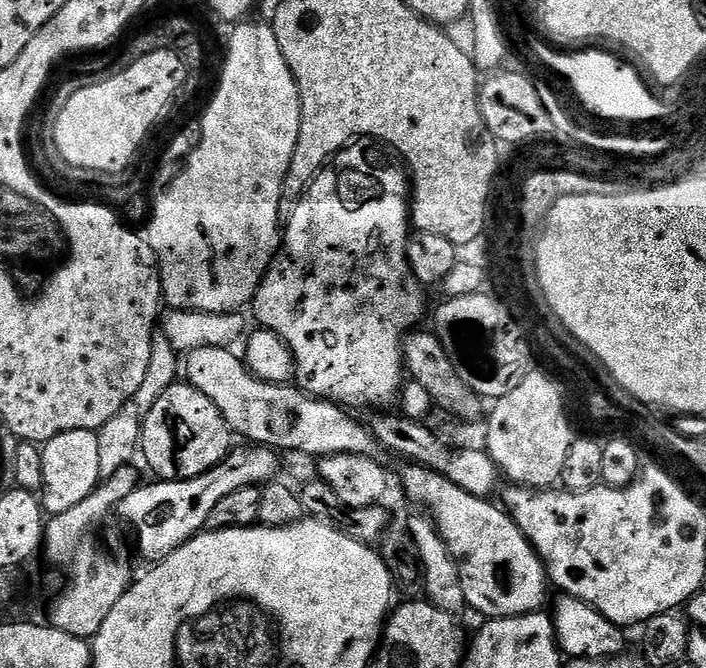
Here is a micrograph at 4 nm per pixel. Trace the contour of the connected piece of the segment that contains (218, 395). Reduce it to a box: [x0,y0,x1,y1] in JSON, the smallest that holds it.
[182,346,378,458]

